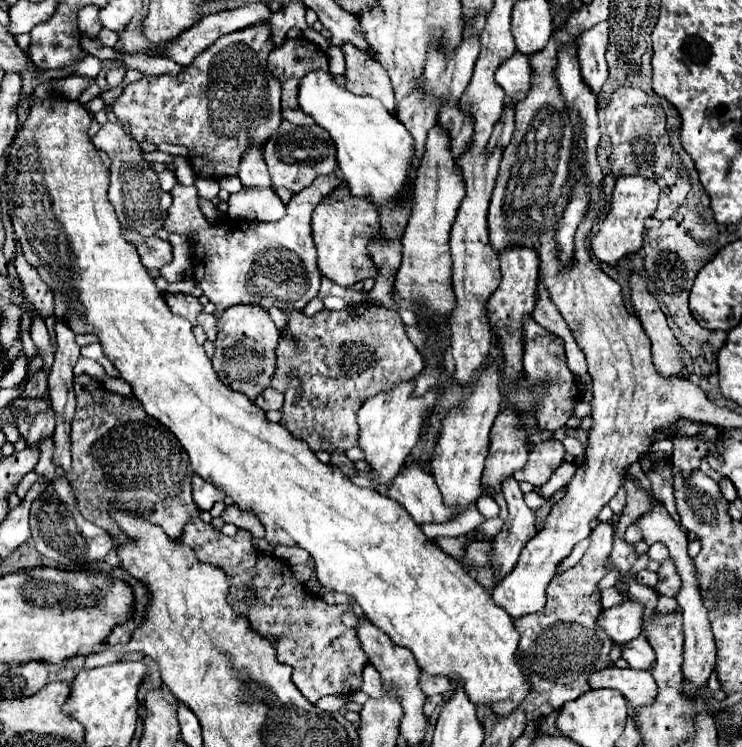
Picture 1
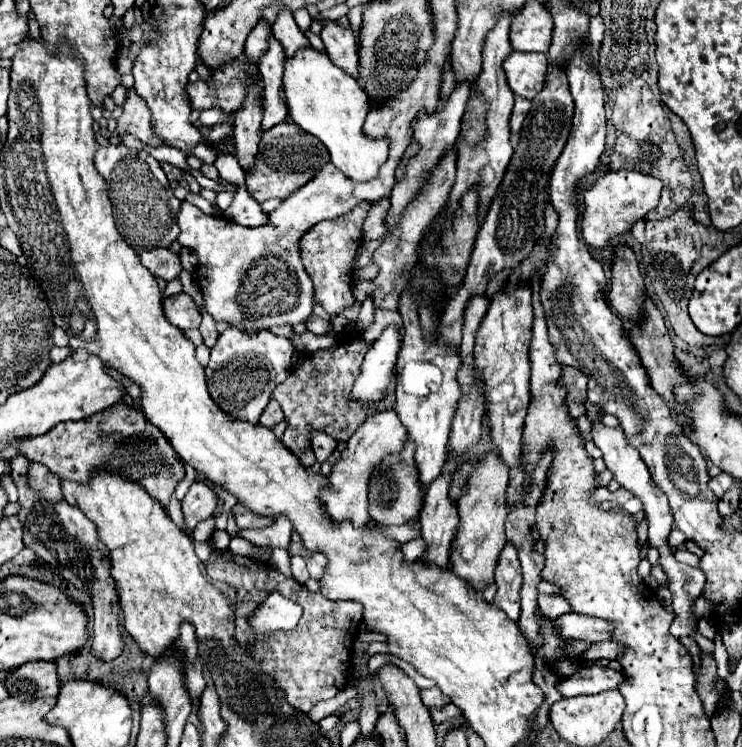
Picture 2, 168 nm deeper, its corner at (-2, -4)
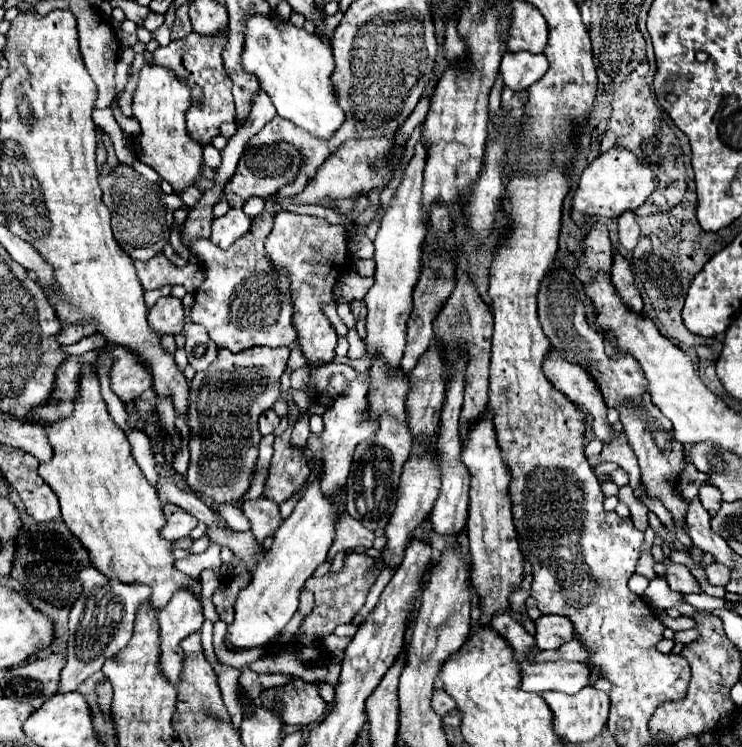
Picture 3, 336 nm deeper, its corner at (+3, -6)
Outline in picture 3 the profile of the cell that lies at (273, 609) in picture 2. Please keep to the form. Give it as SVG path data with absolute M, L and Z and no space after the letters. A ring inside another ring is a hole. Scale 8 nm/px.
M318 478L306 488L304 498L296 504L294 512L282 522L280 530L274 534L272 548L266 552L264 560L250 572L250 582L238 592L234 604L234 622L228 626L224 644L228 650L248 650L266 646L276 638L276 634L290 622L298 610L298 594L312 576L312 572L326 560L326 552L332 546L336 534L336 522L346 514L346 492L340 498L330 500L318 488Z

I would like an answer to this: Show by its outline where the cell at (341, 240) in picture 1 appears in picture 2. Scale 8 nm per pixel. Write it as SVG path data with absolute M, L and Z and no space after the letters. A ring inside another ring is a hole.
M361 202L357 208L353 208L353 212L349 212L349 218L345 216L333 222L327 222L327 220L319 222L301 238L301 244L299 244L301 260L313 280L315 302L319 302L329 314L339 314L343 308L355 304L355 296L351 292L353 262L361 244L363 222L365 222L365 214L369 212L369 206L371 206L369 202Z

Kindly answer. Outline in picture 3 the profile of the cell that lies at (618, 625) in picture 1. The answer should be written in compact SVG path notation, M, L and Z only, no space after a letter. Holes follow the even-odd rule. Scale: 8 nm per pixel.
M542 614L534 624L534 638L540 650L556 650L560 644L572 640L572 622L568 622L564 616Z

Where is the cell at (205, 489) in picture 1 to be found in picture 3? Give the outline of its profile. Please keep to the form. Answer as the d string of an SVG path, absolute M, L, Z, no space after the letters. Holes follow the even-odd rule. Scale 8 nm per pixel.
M164 504L164 518L166 524L160 530L160 536L166 540L178 540L178 538L186 538L190 534L190 530L198 524L190 514L184 514L184 510L180 510L178 506L172 504Z

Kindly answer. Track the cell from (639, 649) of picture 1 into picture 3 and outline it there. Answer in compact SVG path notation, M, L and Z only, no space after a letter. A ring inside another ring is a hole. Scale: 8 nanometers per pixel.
M570 640L570 642L564 642L558 650L540 650L536 654L536 662L544 662L544 660L578 660L578 662L584 662L584 648L580 646L580 642Z

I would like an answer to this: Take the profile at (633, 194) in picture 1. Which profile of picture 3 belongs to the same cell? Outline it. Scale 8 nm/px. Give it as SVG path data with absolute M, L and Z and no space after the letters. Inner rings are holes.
M614 146L594 158L580 176L580 184L572 198L572 220L584 222L582 214L594 214L604 218L618 218L624 210L636 210L656 188L656 176L652 170L642 166L638 158L620 146Z

